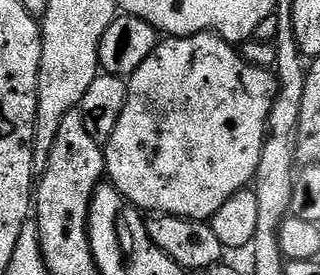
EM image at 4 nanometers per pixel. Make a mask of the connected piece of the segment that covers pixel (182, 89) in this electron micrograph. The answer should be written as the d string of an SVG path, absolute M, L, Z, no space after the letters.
M195 33L193 37L168 37L161 40L156 46L156 50L150 55L150 59L146 59L146 63L142 63L142 67L138 67L138 71L134 71L132 77L127 78L128 94L126 95L126 107L122 107L122 119L118 119L118 127L114 127L114 135L110 135L108 144L103 146L104 151L104 168L106 170L107 180L120 194L128 200L134 208L143 211L148 215L167 215L170 217L189 217L192 221L211 222L212 217L218 211L218 207L222 207L222 203L226 203L226 199L230 199L234 195L238 195L238 191L249 188L255 179L255 172L258 171L259 156L262 155L262 145L264 137L264 128L267 126L267 119L270 115L271 105L276 99L277 78L273 76L267 69L259 69L254 67L241 55L239 48L235 44L224 41L221 37L217 37L214 33Z

